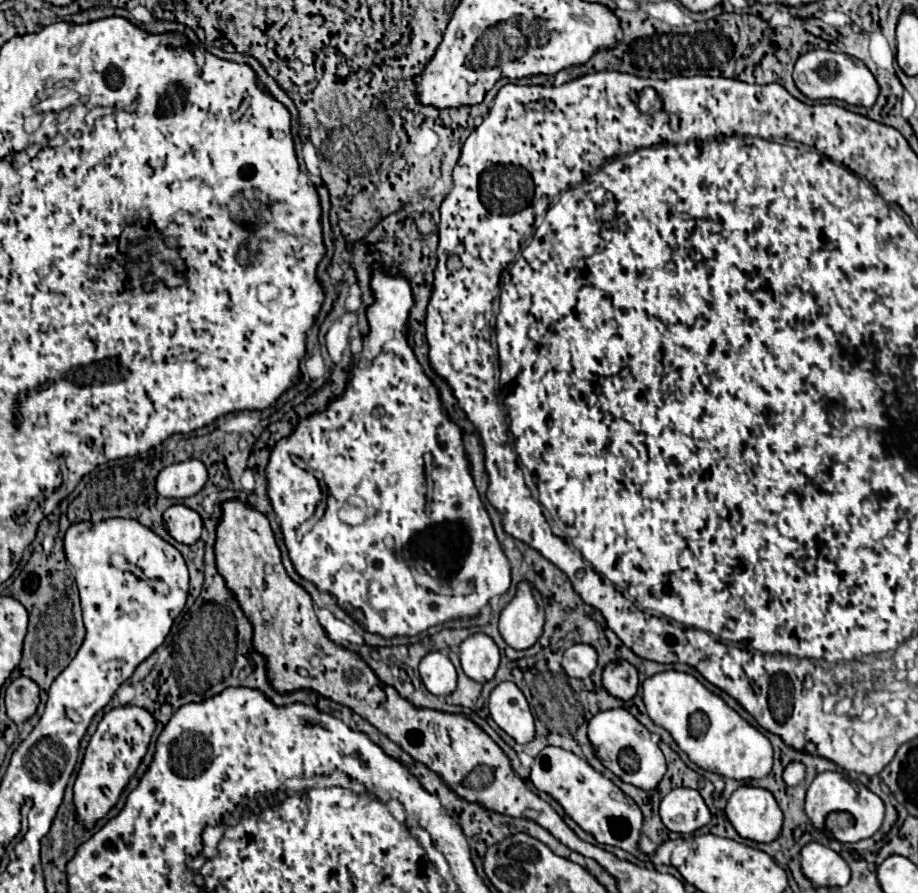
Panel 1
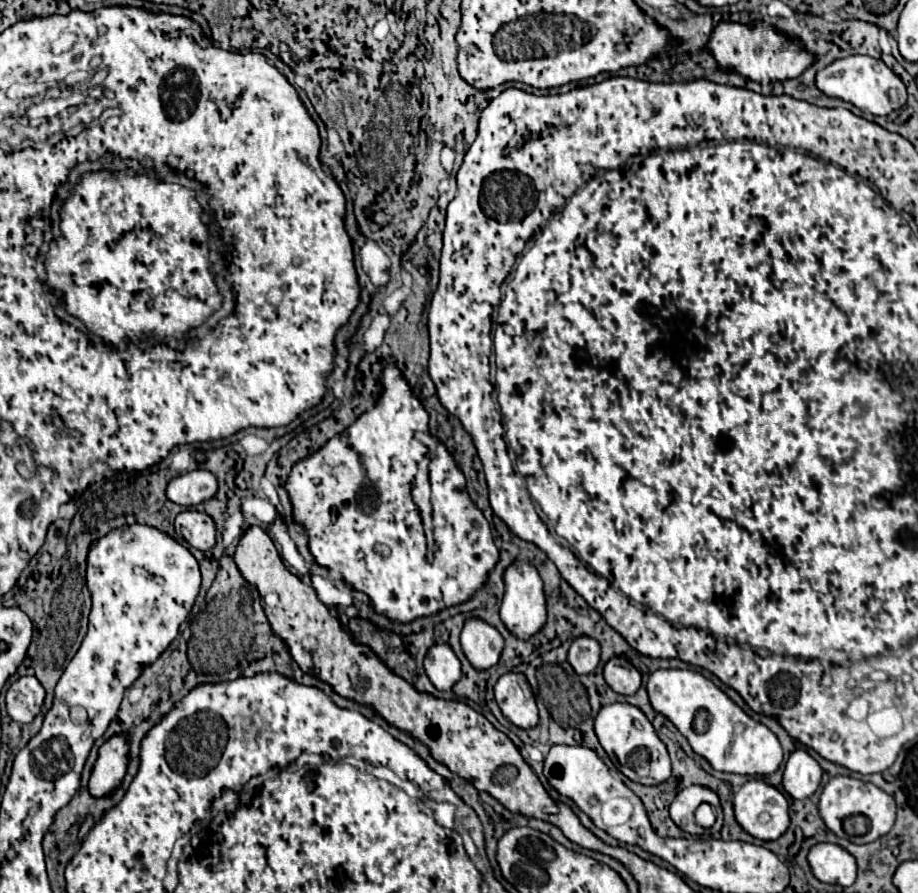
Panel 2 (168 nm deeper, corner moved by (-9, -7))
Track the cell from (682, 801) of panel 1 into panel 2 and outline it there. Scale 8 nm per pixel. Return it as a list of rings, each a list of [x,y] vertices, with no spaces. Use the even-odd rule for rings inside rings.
[[[691,785],[691,787],[679,791],[677,797],[673,799],[671,807],[669,807],[669,815],[671,815],[673,823],[681,831],[685,831],[689,835],[705,835],[707,829],[703,829],[701,825],[695,823],[695,809],[701,803],[709,803],[715,809],[719,809],[719,797],[711,789],[707,789],[707,787]]]

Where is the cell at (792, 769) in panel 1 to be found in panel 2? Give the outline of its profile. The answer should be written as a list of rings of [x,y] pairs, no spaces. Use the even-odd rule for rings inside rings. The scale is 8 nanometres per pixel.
[[[795,751],[783,773],[783,787],[793,799],[811,797],[821,785],[821,767],[807,751]]]

